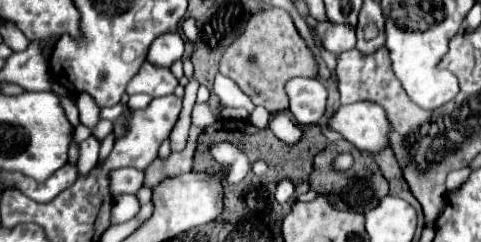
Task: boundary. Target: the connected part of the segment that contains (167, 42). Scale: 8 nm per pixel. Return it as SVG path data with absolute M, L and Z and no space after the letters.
M165 33L151 43L147 61L159 67L171 67L181 57L183 57L183 39L177 33Z

